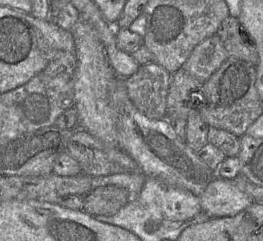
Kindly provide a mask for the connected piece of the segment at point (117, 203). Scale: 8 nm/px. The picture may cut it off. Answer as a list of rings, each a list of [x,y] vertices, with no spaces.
[[[102,186],[92,190],[84,197],[83,211],[89,215],[114,215],[129,200],[130,192],[119,186]]]

